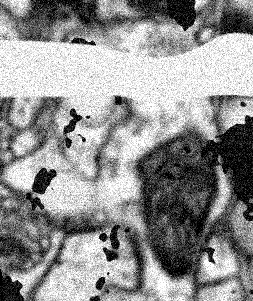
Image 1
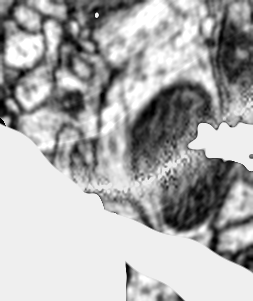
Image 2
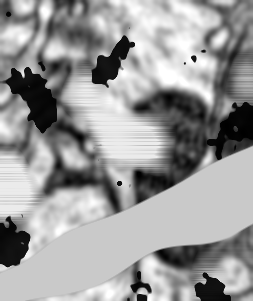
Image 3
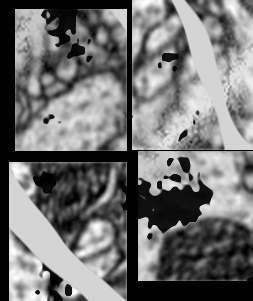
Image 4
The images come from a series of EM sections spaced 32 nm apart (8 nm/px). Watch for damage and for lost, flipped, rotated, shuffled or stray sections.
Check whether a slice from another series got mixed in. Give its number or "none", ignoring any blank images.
none

